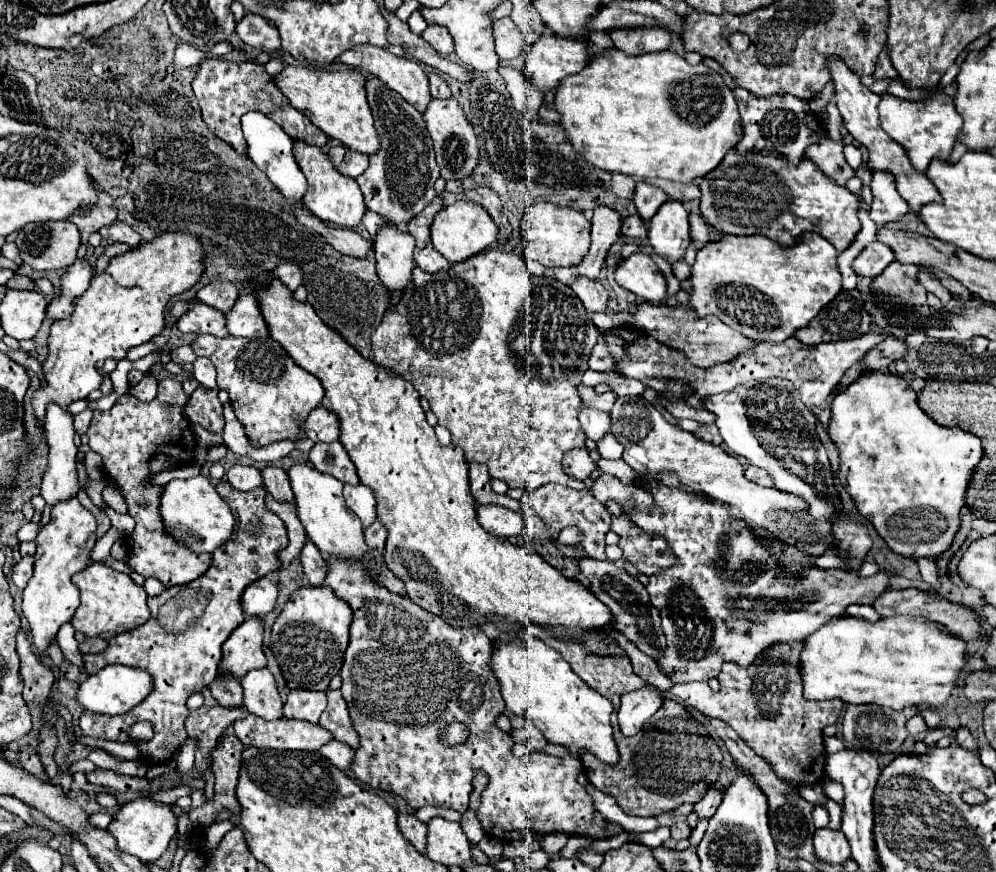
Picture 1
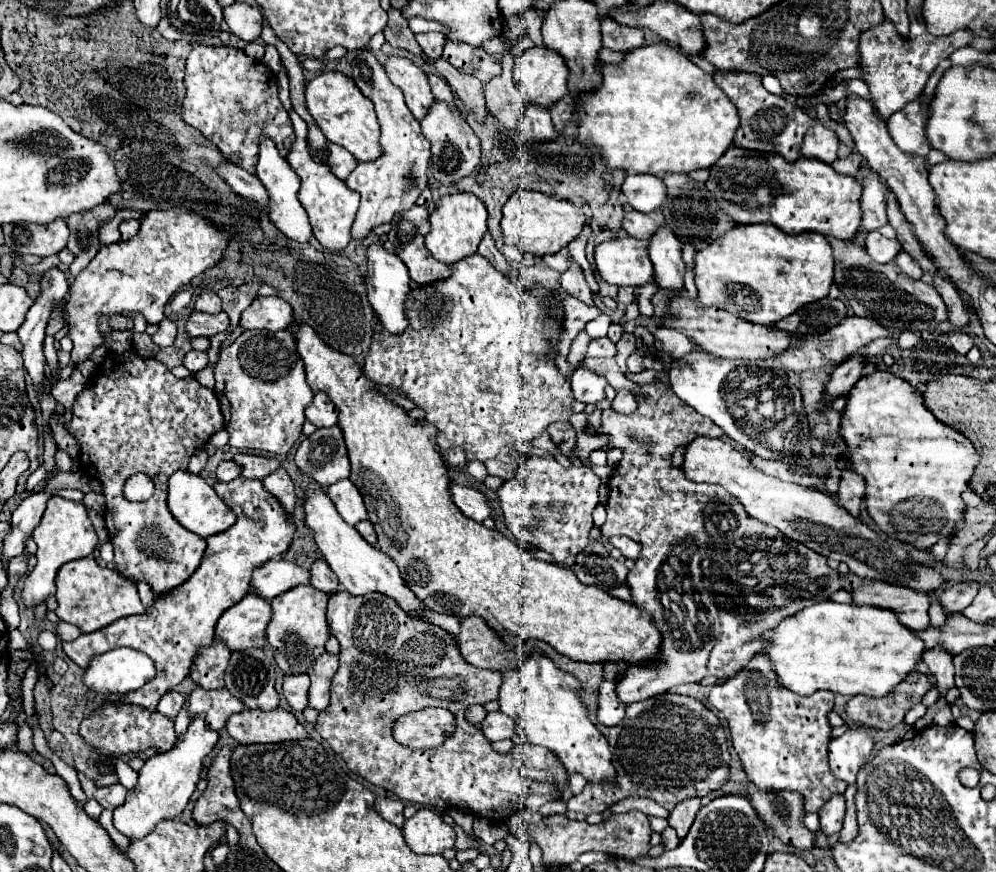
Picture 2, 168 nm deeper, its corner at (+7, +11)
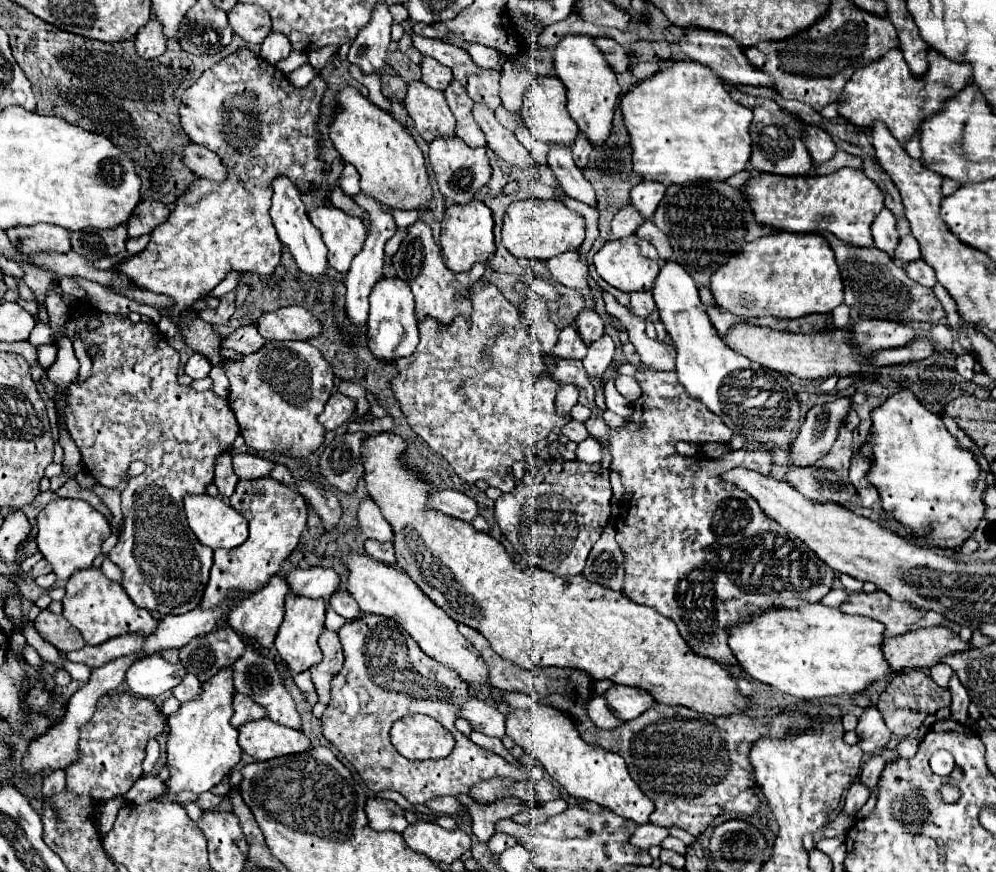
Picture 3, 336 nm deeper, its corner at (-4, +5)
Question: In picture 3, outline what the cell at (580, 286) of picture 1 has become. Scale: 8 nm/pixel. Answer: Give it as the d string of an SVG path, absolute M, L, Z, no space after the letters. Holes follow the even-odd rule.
M565 327L559 331L557 345L545 355L545 373L551 375L555 369L555 363L561 359L583 359L587 353L587 347L583 341L579 341L577 331L573 327Z

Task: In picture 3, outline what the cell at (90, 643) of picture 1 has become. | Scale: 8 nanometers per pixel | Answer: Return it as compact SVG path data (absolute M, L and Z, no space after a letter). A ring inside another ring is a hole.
M43 609L37 615L33 627L37 629L37 633L45 641L49 641L51 645L55 645L59 651L61 649L77 651L77 649L81 649L85 645L85 641L83 641L83 637L81 637L81 633L79 633L77 627L73 627L65 617L55 615L55 613L47 611L47 609Z

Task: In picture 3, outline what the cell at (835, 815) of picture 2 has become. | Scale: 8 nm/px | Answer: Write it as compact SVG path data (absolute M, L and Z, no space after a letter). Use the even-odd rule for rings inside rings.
M855 781L855 783L849 787L849 791L847 791L845 807L843 807L843 809L845 809L849 815L855 815L855 813L867 803L869 795L871 795L869 787L867 787L865 783L861 783L861 781Z

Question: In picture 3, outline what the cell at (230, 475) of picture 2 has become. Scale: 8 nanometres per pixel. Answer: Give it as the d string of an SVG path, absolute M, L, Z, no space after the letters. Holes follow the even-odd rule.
M230 452L222 453L215 461L215 485L221 495L231 497L235 491L239 477L233 473L232 454Z

